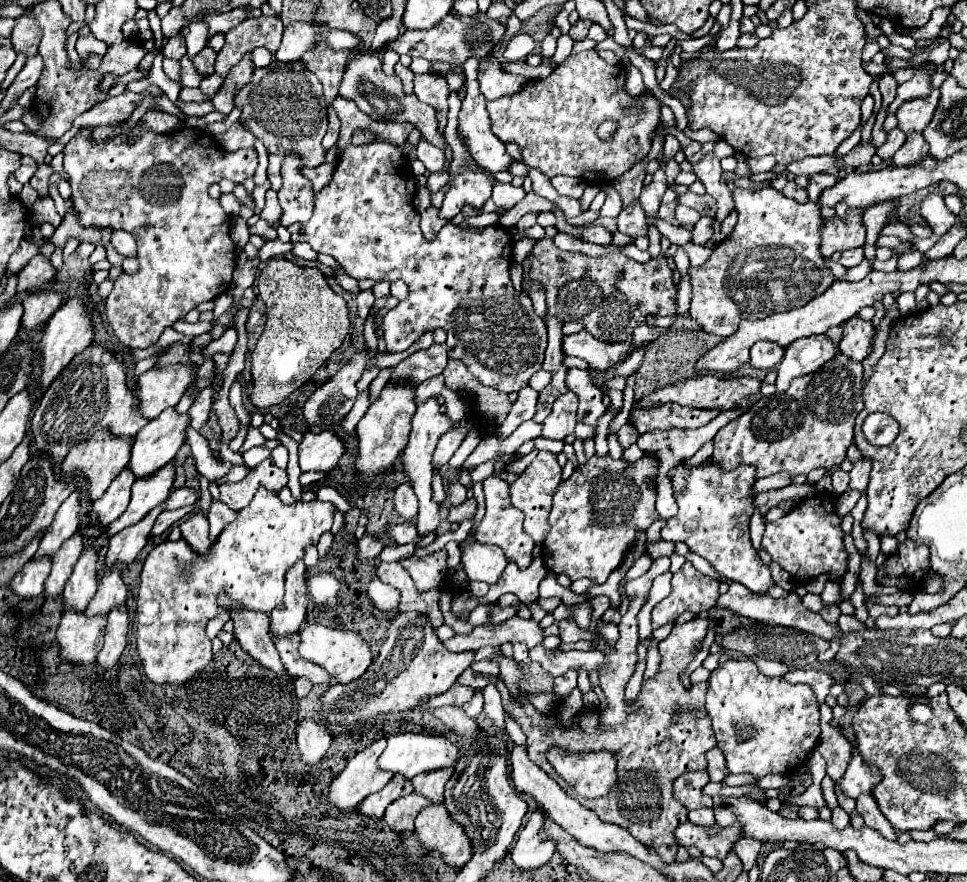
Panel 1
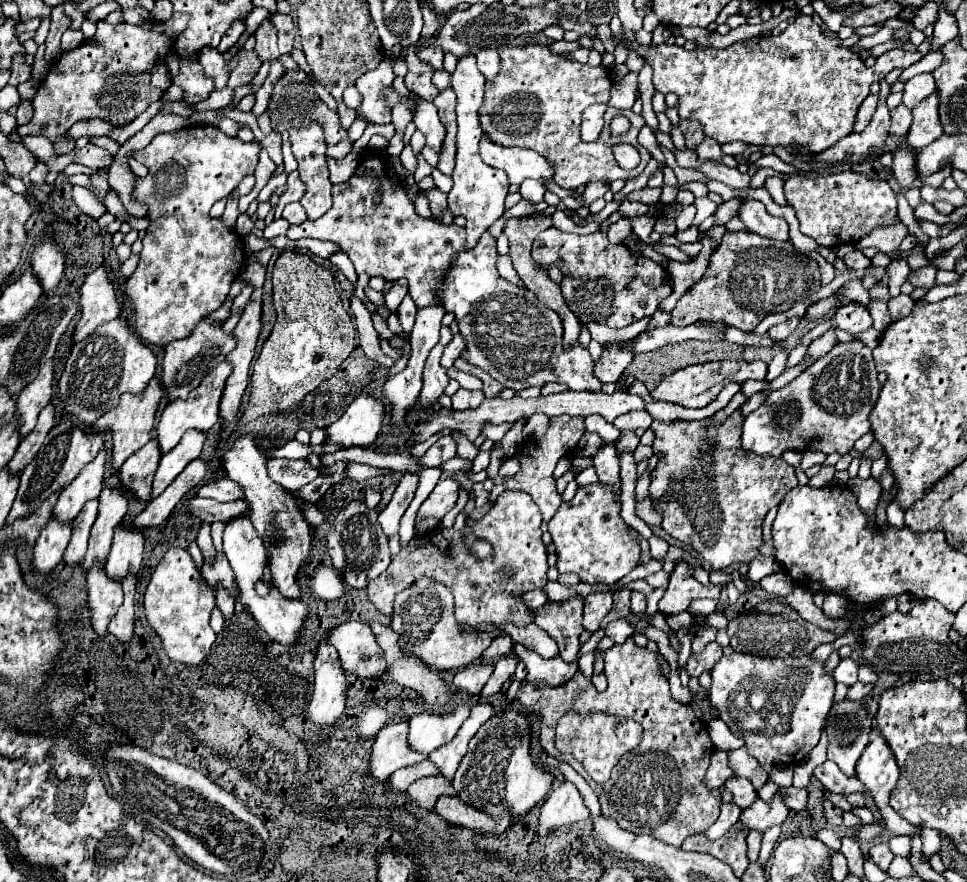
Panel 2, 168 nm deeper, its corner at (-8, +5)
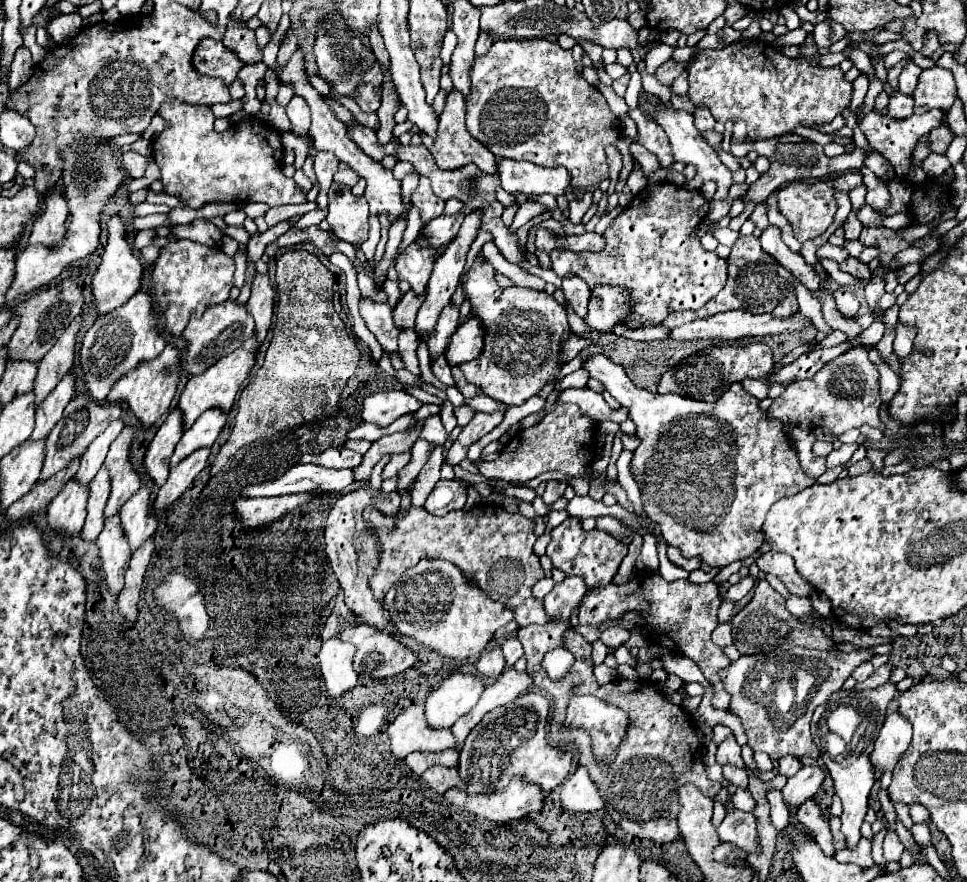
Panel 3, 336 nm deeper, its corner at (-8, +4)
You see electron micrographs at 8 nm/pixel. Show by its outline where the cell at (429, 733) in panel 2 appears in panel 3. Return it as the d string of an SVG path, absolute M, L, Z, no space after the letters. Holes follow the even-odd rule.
M454 672L426 698L426 720L432 728L450 728L478 702L484 680L474 674Z

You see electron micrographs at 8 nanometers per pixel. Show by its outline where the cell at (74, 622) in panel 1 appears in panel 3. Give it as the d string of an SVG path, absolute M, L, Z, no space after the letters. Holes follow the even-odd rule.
M118 514L114 518L106 520L106 526L102 534L96 540L100 548L100 560L102 560L102 570L106 574L106 582L110 586L110 592L118 596L118 592L124 586L124 572L130 562L132 550L126 546L126 536L122 534L122 528L118 526Z

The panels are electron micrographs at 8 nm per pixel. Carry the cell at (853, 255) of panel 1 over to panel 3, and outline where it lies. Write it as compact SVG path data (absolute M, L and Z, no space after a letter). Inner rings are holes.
M848 258L848 260L844 260L844 262L840 264L840 270L852 274L852 276L858 278L858 280L870 280L870 278L872 278L872 272L868 270L868 266L862 264L858 258Z

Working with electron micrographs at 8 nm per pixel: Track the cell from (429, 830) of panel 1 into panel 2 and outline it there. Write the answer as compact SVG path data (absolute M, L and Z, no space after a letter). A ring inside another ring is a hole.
M438 797L434 811L450 825L456 825L462 829L472 829L482 835L500 835L512 823L510 815L504 815L502 819L496 821L490 815L486 815L470 805L462 805L458 797Z

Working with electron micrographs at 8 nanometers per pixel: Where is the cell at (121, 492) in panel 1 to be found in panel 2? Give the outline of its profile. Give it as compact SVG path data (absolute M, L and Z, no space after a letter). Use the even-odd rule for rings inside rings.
M150 439L140 451L128 457L128 461L120 467L118 479L120 487L130 491L138 501L146 503L150 499L150 487L152 477L156 473L160 461L160 449L156 445L156 439Z

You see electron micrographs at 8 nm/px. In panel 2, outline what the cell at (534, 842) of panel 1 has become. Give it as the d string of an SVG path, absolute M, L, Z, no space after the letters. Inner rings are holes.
M562 783L558 789L550 793L550 797L542 805L540 821L538 821L538 835L550 835L552 831L586 821L590 817L588 807L584 805L578 789L572 783Z

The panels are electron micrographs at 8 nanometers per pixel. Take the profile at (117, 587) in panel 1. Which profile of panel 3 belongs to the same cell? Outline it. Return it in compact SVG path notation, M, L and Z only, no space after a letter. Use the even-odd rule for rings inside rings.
M140 486L120 510L122 530L128 536L132 550L136 550L146 538L150 538L158 526L154 508L150 504L150 494L150 486Z

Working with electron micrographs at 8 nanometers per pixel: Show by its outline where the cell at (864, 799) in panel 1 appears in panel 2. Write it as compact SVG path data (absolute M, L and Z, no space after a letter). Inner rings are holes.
M826 761L822 765L818 765L814 769L814 777L830 791L830 793L842 793L842 795L850 795L850 793L862 793L866 795L866 787L858 781L858 777L846 777L838 765L834 765L832 761Z

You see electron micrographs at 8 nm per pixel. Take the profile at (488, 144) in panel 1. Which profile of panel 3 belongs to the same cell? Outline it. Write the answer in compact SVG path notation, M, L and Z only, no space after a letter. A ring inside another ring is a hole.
M502 160L498 164L498 176L502 188L510 194L552 194L564 196L570 190L570 178L566 168L544 168L530 162L516 162L516 160Z

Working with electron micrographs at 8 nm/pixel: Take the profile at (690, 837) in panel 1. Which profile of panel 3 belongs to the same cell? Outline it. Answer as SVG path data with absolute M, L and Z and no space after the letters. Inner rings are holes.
M802 766L796 776L788 778L788 784L782 788L784 800L792 802L794 806L800 806L808 798L814 798L814 794L824 784L824 770L820 766Z

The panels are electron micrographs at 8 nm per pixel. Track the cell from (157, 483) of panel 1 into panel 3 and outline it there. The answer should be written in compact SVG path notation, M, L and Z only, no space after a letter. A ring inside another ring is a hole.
M214 408L214 410L204 412L204 414L198 418L198 422L196 422L190 430L184 432L180 444L176 446L176 452L174 452L174 456L172 456L170 466L176 466L180 460L184 460L190 452L194 452L194 450L198 450L198 448L212 446L214 440L218 438L218 434L222 432L226 420L228 420L228 412L224 412L224 410Z

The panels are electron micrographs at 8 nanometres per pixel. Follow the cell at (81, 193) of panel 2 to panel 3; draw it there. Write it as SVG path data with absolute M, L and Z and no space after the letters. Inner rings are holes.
M112 216L108 220L108 244L106 244L106 252L102 256L102 264L98 268L98 272L92 278L92 292L98 304L98 312L106 314L118 306L122 306L126 300L130 300L142 284L142 276L144 276L144 266L140 262L138 256L134 256L132 246L126 242L126 226L124 220L118 216Z

